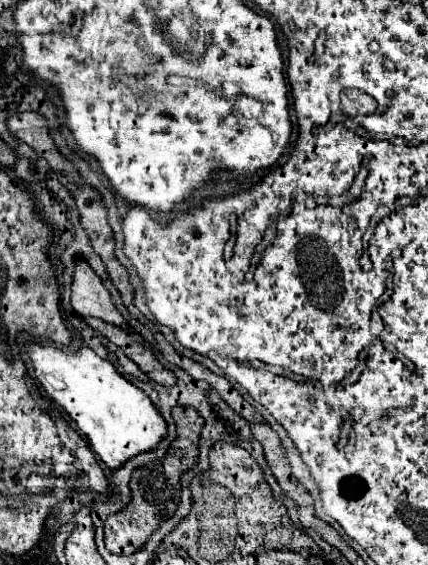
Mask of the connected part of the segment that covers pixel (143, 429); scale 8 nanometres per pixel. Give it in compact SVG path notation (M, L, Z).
M28 344L28 354L44 390L72 416L80 434L88 438L90 448L108 468L120 468L130 458L154 450L166 438L168 424L148 396L120 376L112 362L98 358L92 348L82 346L78 352L64 352L54 346Z

